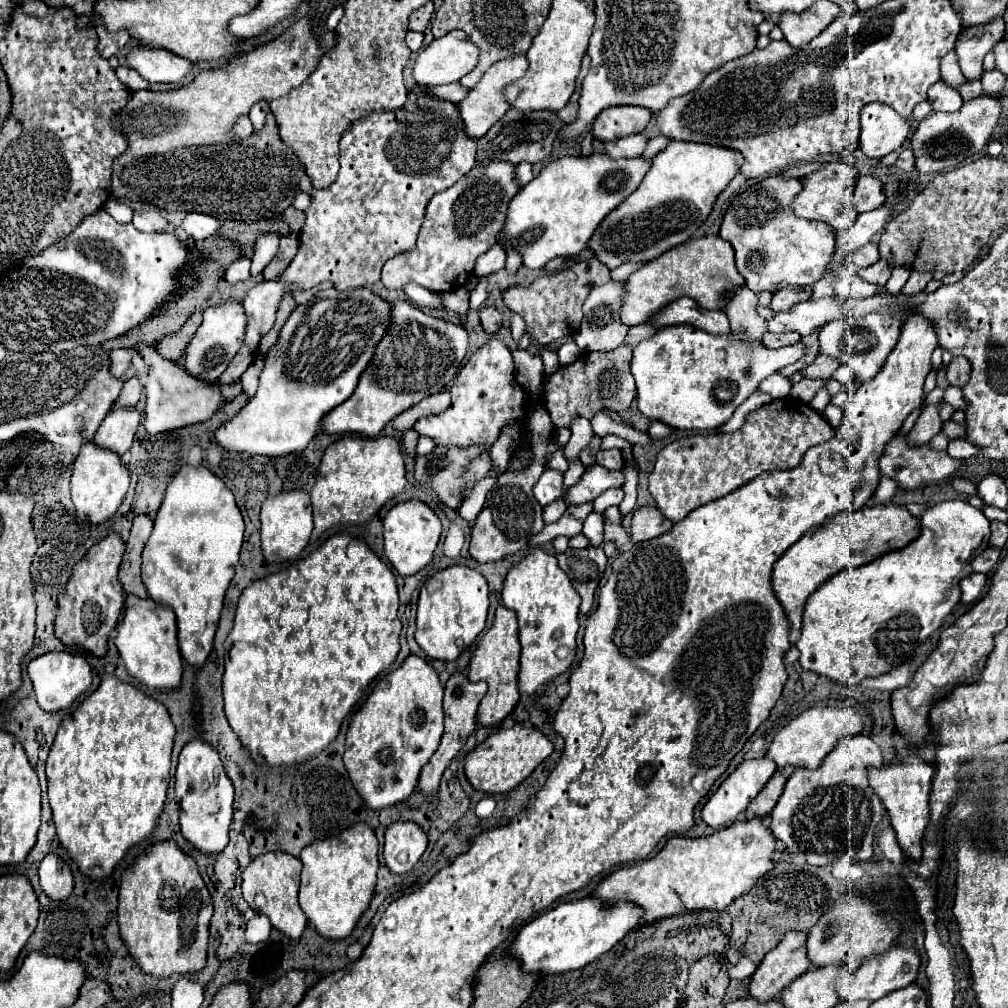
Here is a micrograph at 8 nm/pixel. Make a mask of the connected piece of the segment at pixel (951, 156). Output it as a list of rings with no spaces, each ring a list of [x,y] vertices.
[[[984,94],[964,102],[958,112],[952,112],[952,114],[932,112],[930,116],[926,116],[918,124],[910,140],[910,148],[916,158],[916,172],[918,174],[942,172],[942,170],[958,166],[966,156],[978,154],[986,146],[988,138],[992,136],[994,126],[998,122],[998,114],[1000,114],[998,98]]]

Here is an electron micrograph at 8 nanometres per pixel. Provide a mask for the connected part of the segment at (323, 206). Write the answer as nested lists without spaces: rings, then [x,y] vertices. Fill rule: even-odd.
[[[420,98],[418,104],[412,104],[410,100],[406,106],[398,112],[380,112],[372,114],[368,118],[362,118],[354,122],[354,126],[342,136],[340,142],[340,174],[336,182],[326,190],[314,190],[310,188],[310,180],[303,170],[297,173],[300,190],[306,190],[312,194],[312,204],[304,210],[306,212],[306,224],[300,232],[300,248],[294,256],[292,264],[286,268],[282,278],[278,282],[264,280],[256,284],[246,298],[242,300],[244,314],[248,318],[244,344],[238,350],[238,354],[232,358],[230,366],[218,380],[220,386],[234,384],[242,372],[254,362],[258,342],[260,338],[274,326],[276,310],[280,304],[280,298],[288,294],[288,284],[294,288],[312,288],[324,280],[334,282],[336,290],[354,290],[364,286],[374,286],[380,282],[380,272],[386,260],[392,256],[412,250],[418,238],[418,230],[422,228],[426,206],[430,198],[450,186],[454,186],[462,176],[466,176],[474,166],[474,152],[476,152],[476,140],[470,140],[464,134],[462,120],[458,116],[458,110],[452,102],[436,100],[436,98]]]

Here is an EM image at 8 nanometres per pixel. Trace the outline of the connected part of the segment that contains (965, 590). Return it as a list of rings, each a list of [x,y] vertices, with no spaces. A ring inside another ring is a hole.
[[[970,574],[960,582],[960,600],[964,604],[972,604],[980,598],[986,586],[986,574]]]

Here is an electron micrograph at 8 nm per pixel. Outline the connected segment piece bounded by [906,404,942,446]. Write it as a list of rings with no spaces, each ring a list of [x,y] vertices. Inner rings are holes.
[[[938,404],[936,406],[928,406],[922,410],[920,418],[916,420],[912,432],[906,436],[908,446],[922,446],[928,444],[930,438],[934,438],[942,428],[942,420],[938,416]]]

